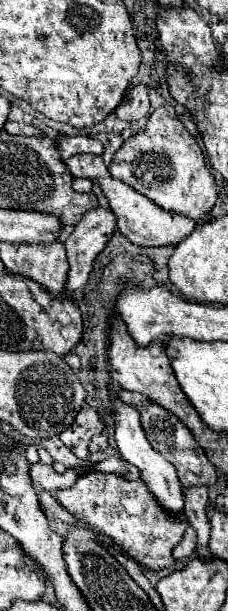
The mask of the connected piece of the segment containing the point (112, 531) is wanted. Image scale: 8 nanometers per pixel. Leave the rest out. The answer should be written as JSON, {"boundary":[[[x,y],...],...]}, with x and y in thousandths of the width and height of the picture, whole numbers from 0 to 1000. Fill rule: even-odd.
{"boundary":[[[443,771],[373,774],[303,800],[250,800],[241,817],[311,843],[355,849],[417,869],[452,872],[575,915],[592,915],[610,925],[662,935],[759,928],[768,915],[750,902],[794,885],[811,866],[829,863],[811,849],[750,853],[610,784],[557,787],[504,774],[443,774]]]}

